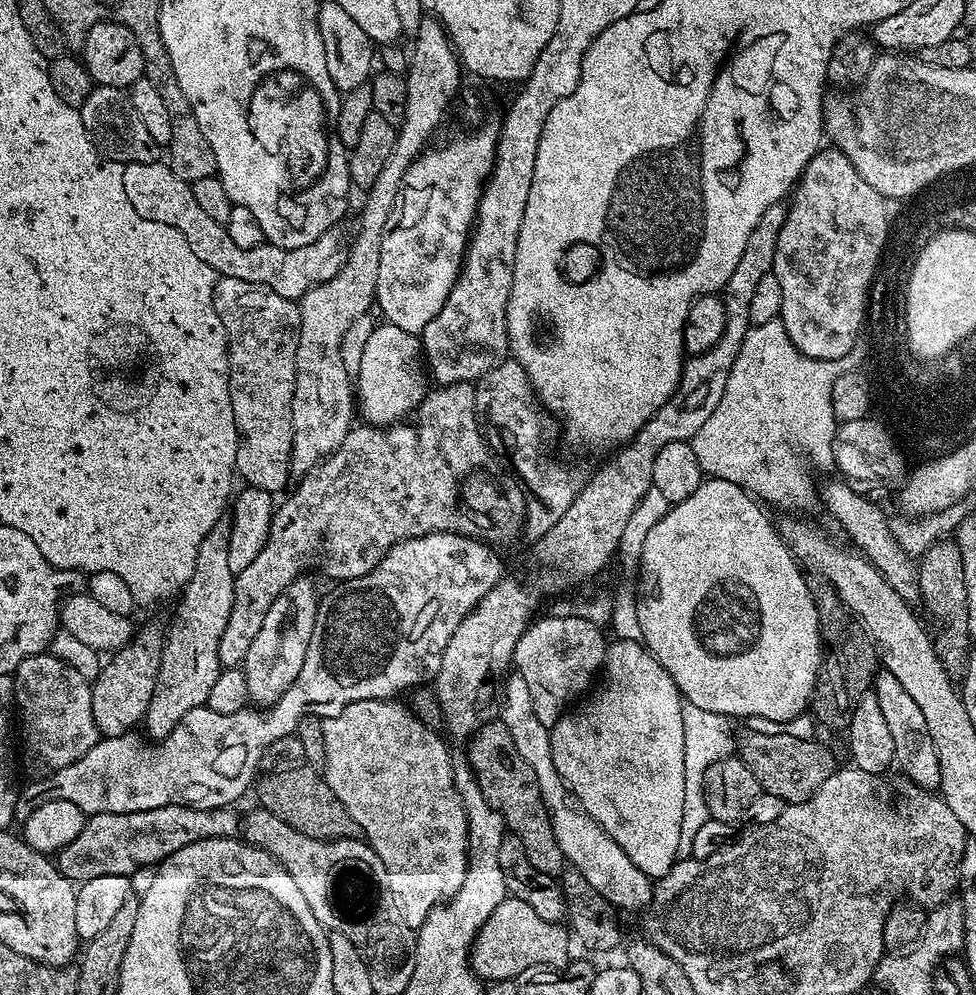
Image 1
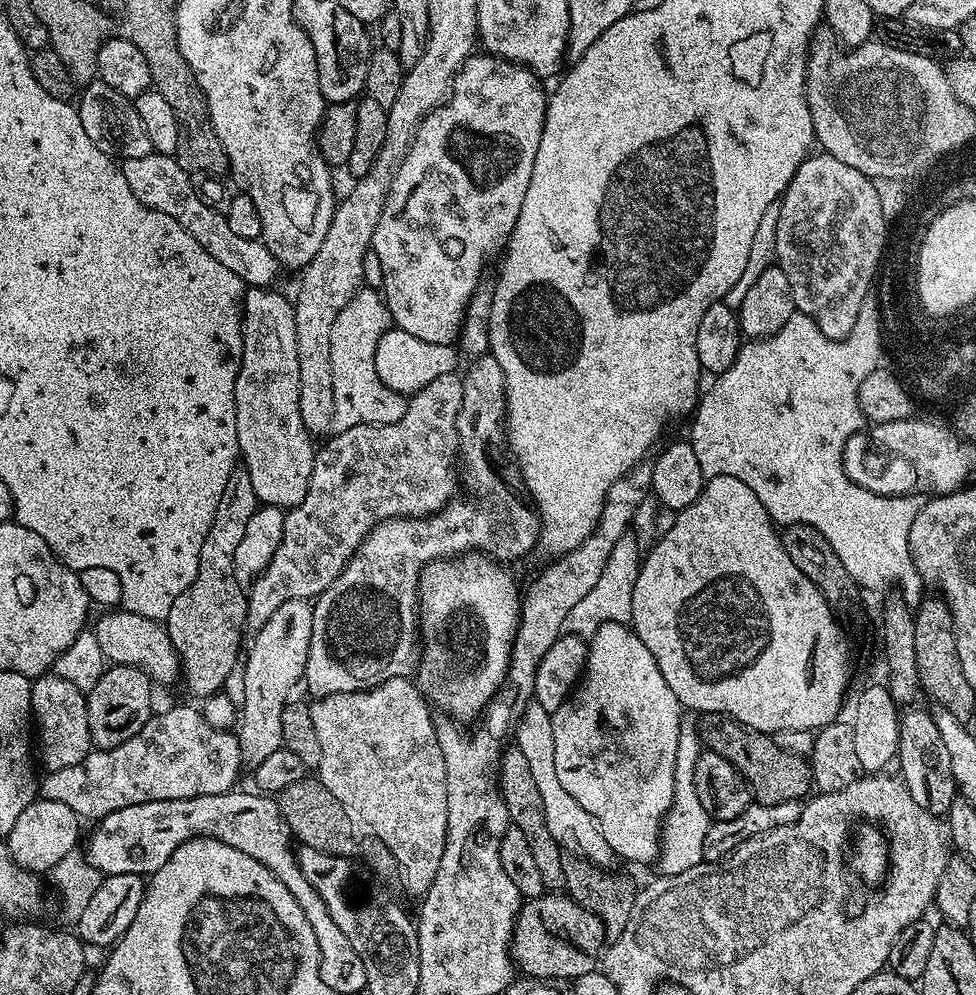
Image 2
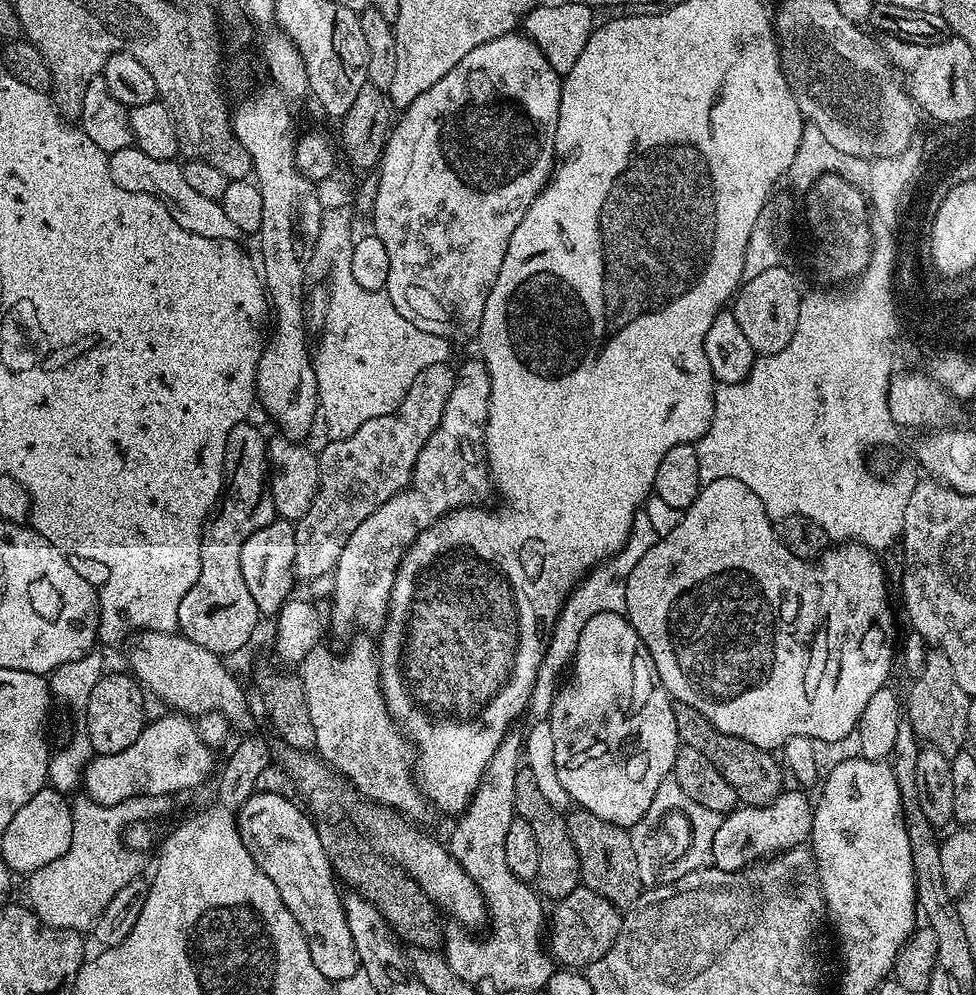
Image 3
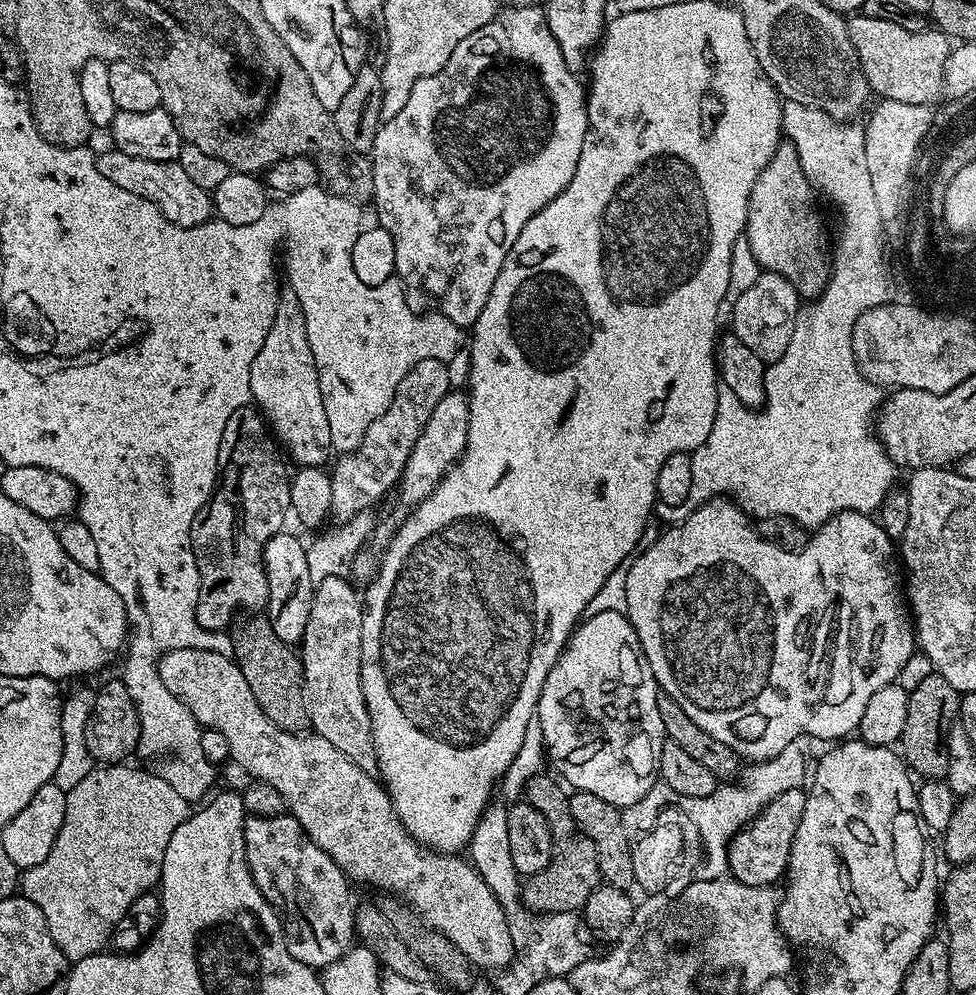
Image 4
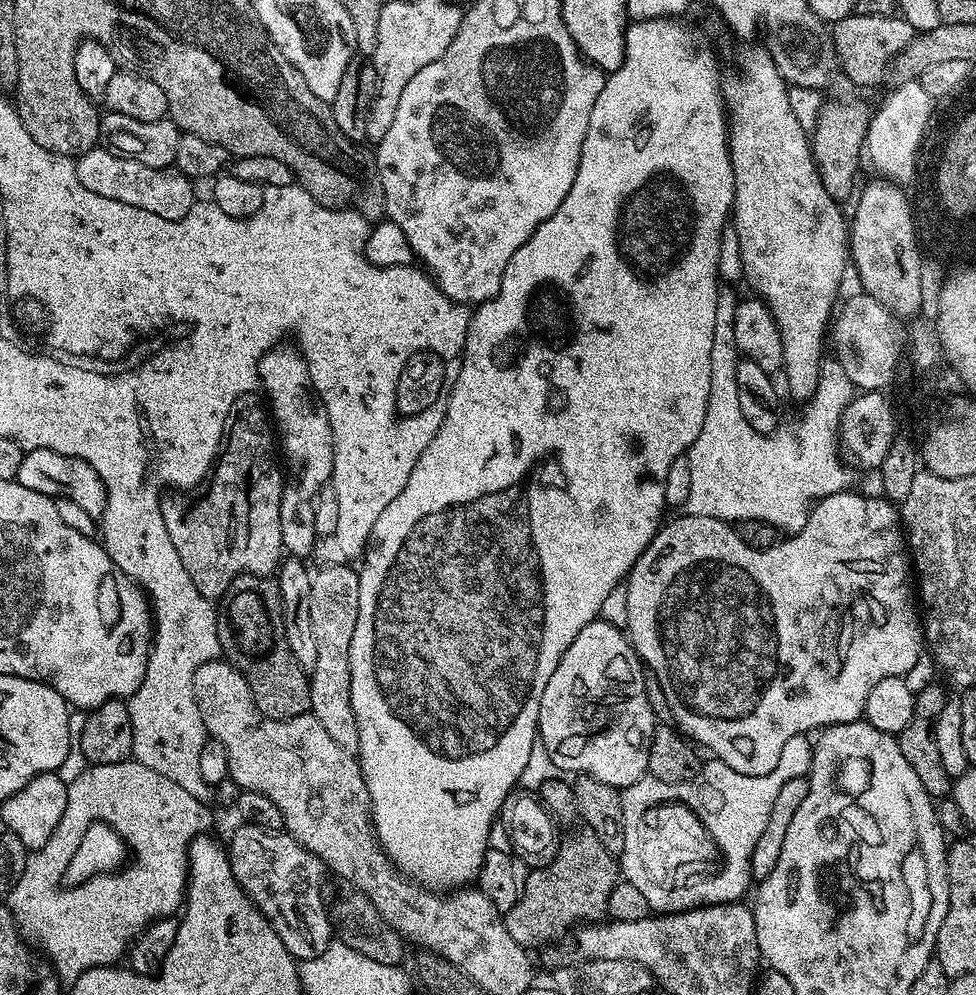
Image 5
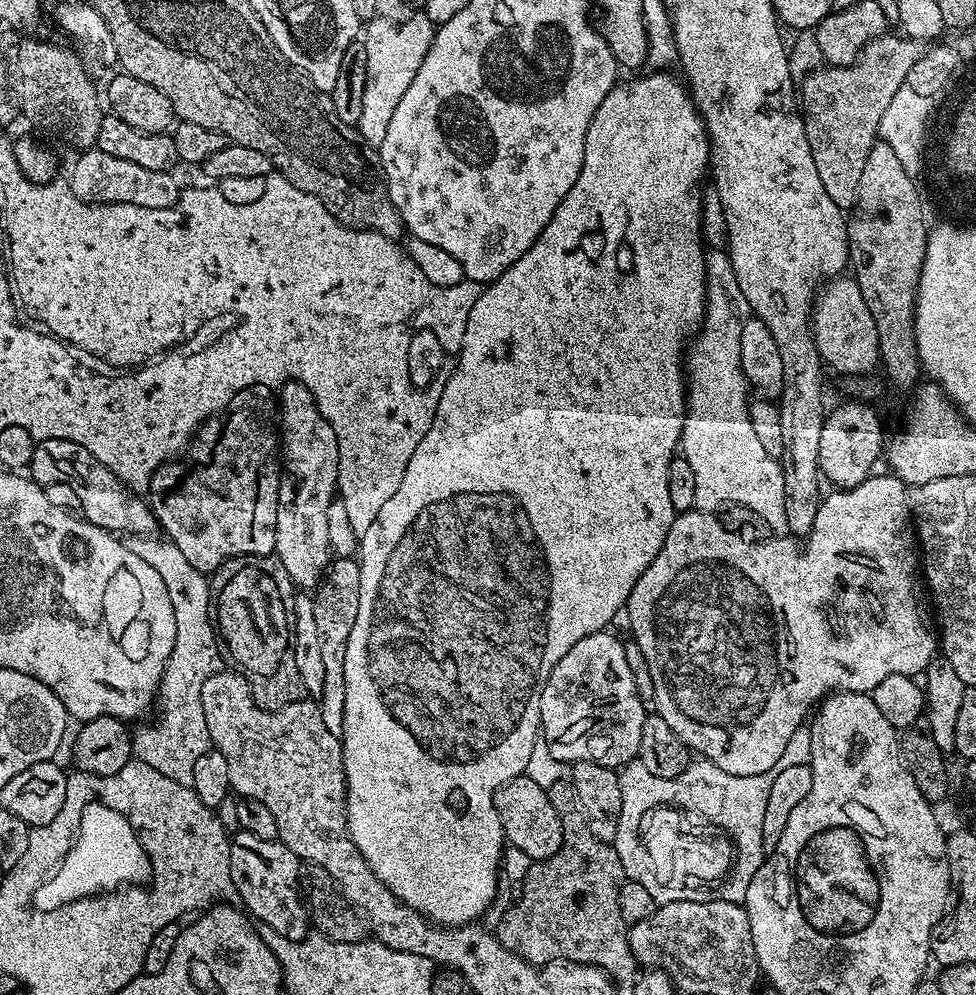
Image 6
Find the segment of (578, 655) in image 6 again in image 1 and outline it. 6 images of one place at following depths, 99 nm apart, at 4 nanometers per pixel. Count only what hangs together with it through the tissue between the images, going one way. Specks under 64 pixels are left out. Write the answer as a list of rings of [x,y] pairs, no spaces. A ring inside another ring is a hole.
[[[617,639],[615,642],[609,643],[608,657],[604,660],[602,679],[599,684],[595,691],[587,697],[588,704],[581,703],[579,705],[581,708],[577,716],[574,714],[575,711],[569,710],[550,729],[554,766],[567,784],[568,791],[574,797],[575,803],[584,809],[584,813],[590,818],[594,818],[594,822],[598,822],[598,826],[602,826],[602,830],[606,830],[606,834],[610,834],[610,838],[614,838],[614,842],[618,842],[618,846],[622,846],[622,850],[626,850],[630,862],[634,862],[634,866],[638,866],[638,870],[645,872],[649,878],[659,878],[665,876],[676,865],[677,859],[681,855],[682,802],[686,798],[686,754],[684,753],[684,731],[682,730],[682,710],[685,701],[681,697],[674,678],[670,678],[668,671],[648,653],[648,649],[635,640]]]

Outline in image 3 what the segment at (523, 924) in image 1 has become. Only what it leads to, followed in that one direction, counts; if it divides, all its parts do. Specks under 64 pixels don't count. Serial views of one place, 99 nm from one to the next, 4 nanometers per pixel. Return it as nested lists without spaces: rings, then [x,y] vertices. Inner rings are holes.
[[[583,886],[576,887],[568,896],[555,901],[556,913],[551,913],[550,923],[546,928],[546,944],[551,955],[560,960],[565,969],[584,970],[589,964],[598,962],[620,933],[621,909],[616,908],[606,898],[594,894],[594,890]]]

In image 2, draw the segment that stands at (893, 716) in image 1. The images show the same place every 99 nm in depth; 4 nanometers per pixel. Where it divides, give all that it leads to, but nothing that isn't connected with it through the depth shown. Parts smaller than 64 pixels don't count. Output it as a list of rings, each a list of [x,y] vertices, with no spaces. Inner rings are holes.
[[[914,706],[900,713],[900,751],[898,775],[910,790],[911,798],[928,813],[943,817],[958,795],[956,779],[950,765],[950,754],[943,744],[935,717]]]

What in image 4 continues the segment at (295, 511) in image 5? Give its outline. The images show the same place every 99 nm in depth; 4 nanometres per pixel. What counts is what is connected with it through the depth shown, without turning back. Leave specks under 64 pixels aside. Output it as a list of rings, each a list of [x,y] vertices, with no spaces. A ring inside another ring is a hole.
[[[295,287],[279,289],[270,334],[266,334],[266,342],[262,342],[262,350],[258,350],[258,358],[254,358],[254,366],[250,366],[250,390],[255,407],[262,413],[273,437],[282,445],[283,451],[287,453],[290,460],[292,455],[293,465],[296,463],[300,468],[318,468],[329,463],[328,452],[333,451],[330,442],[330,422],[326,418],[326,406],[322,402],[316,359],[308,341],[308,319],[298,302]]]

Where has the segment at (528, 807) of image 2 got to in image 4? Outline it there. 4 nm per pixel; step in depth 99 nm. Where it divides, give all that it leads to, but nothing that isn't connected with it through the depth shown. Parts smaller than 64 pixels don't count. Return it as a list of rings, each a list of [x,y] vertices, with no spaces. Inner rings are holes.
[[[548,775],[530,778],[524,788],[523,799],[534,806],[534,810],[538,810],[552,828],[552,857],[546,870],[527,877],[522,888],[522,899],[531,912],[576,912],[583,909],[590,894],[602,883],[598,854],[594,850],[594,842],[586,838],[570,814],[569,793],[555,775]]]

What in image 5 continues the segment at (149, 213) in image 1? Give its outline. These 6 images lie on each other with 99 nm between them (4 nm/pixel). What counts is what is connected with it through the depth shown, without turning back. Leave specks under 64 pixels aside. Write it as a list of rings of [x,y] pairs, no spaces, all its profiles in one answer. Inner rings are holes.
[[[103,146],[82,153],[75,166],[78,180],[86,190],[94,190],[94,194],[102,194],[102,198],[114,198],[114,202],[126,202],[126,206],[138,206],[138,210],[150,210],[150,214],[158,214],[158,218],[180,220],[198,200],[192,189],[195,188],[193,181],[177,172],[175,167],[142,166],[142,162],[122,158]]]

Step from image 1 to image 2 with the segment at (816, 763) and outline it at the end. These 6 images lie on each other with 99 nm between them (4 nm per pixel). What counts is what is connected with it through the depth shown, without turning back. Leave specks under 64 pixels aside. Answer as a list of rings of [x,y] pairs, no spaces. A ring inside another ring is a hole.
[[[717,712],[701,713],[697,719],[696,732],[707,751],[726,758],[746,778],[755,803],[778,805],[784,801],[803,799],[803,795],[811,791],[813,781],[809,761],[780,747],[769,733],[754,731]]]

